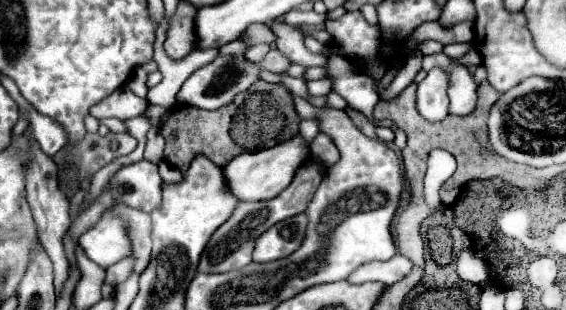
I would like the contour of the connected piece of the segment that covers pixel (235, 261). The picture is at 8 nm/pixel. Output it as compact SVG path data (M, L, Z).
M318 161L308 163L308 167L300 169L298 175L294 177L294 181L274 199L260 201L260 203L240 203L238 209L232 213L232 217L208 241L208 245L200 257L200 263L198 263L198 271L200 273L226 273L226 271L240 269L240 267L246 267L248 263L252 263L252 251L254 251L256 239L266 229L270 229L274 223L280 223L282 219L304 213L324 177L324 173L326 173L326 167L322 163L318 163Z

